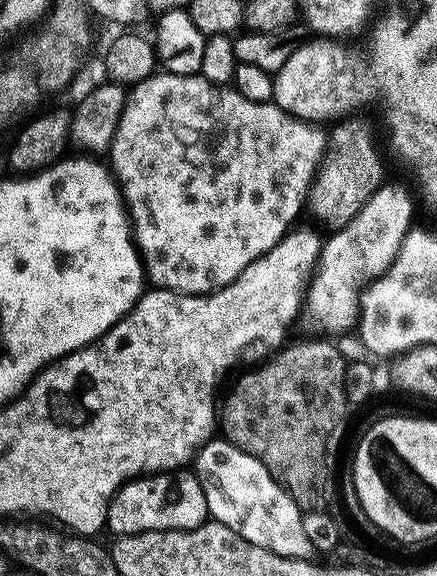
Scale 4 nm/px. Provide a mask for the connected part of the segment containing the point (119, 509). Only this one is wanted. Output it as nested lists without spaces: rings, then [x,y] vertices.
[[[144,474],[136,479],[128,480],[107,505],[106,531],[115,532],[116,537],[132,536],[142,532],[187,532],[208,523],[207,503],[203,488],[194,475],[179,476],[175,474]]]

